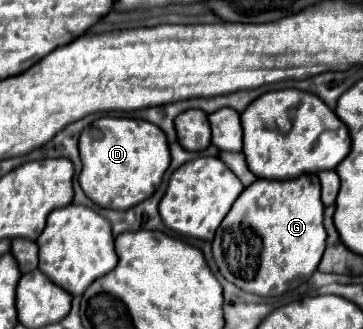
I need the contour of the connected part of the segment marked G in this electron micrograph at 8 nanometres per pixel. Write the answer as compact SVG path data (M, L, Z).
M317 175L267 181L257 179L239 195L213 239L213 259L221 275L247 293L277 297L307 281L325 251L321 183Z

